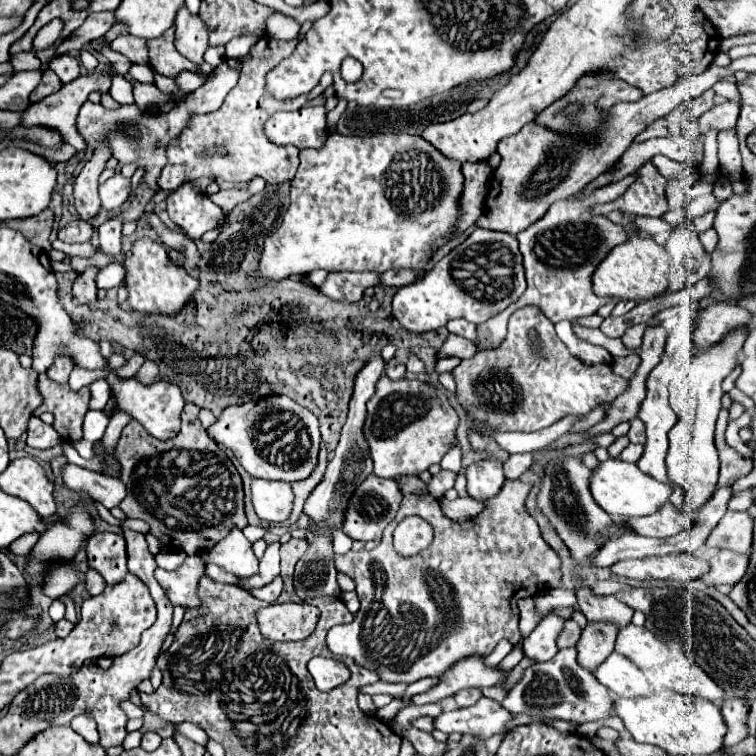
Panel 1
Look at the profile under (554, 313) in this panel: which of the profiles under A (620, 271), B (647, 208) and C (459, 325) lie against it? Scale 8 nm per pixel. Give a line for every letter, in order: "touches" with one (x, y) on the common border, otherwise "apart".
A: touches (599, 264)
B: touches (610, 201)
C: touches (467, 338)

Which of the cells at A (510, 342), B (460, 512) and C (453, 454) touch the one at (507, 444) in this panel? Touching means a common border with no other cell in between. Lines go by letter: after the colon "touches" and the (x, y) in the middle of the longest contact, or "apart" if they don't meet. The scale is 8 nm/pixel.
A: touches (535, 430)
B: apart
C: apart

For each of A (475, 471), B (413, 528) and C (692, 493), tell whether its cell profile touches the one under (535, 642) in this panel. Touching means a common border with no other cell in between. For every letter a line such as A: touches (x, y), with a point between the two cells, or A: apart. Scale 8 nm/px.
A: apart
B: apart
C: apart

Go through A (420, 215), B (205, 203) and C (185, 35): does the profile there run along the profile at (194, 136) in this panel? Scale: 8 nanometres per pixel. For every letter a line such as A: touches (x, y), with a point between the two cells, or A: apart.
A: touches (298, 166)
B: touches (180, 184)
C: apart

